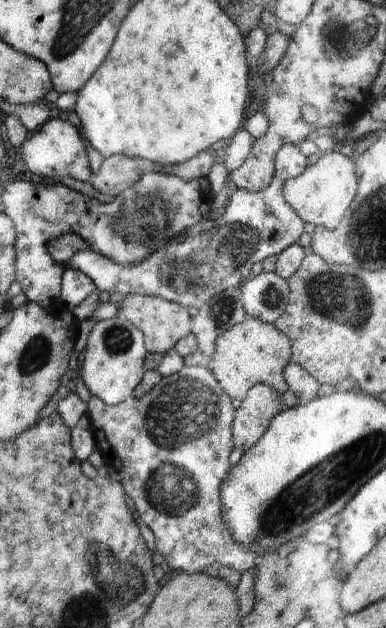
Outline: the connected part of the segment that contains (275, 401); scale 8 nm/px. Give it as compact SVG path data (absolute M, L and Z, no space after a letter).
M264 383L252 386L237 412L234 423L237 449L244 452L251 450L267 433L272 419L283 409L287 409L287 406L279 397L278 391Z

